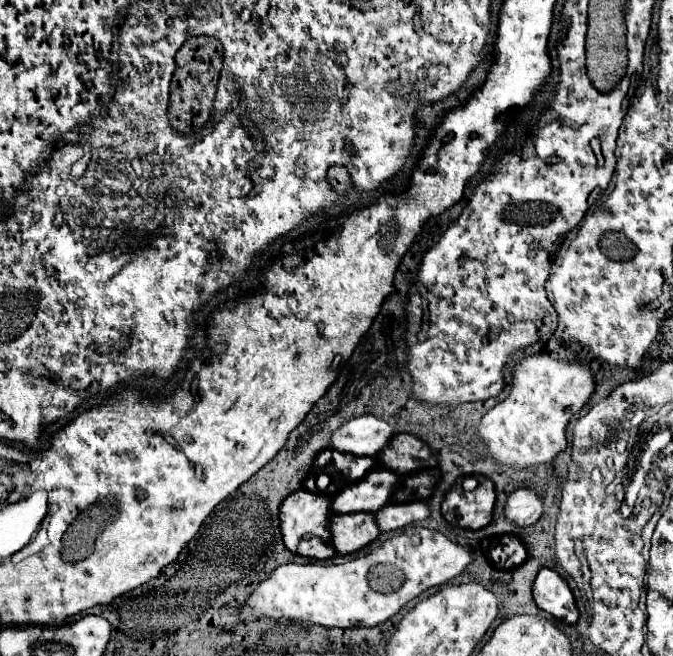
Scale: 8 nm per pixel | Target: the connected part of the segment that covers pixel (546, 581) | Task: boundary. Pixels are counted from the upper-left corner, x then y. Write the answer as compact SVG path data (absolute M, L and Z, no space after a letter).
M543 567L539 571L533 583L533 601L541 611L553 615L563 623L575 625L575 621L579 619L579 611L575 607L575 599L569 585L553 569Z

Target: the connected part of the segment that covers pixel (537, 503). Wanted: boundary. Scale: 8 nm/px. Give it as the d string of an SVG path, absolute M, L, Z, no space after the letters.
M517 489L505 501L505 517L517 527L533 525L541 513L543 503L531 489Z

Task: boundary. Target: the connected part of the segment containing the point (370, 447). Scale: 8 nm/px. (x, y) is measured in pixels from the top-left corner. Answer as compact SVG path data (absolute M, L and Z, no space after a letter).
M359 415L335 429L329 445L341 453L357 457L375 457L389 443L391 437L393 429L389 423L373 415Z

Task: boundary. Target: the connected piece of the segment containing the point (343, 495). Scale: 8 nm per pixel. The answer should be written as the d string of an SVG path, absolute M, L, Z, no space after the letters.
M371 469L371 473L367 473L361 481L339 489L331 499L331 509L333 513L375 513L377 509L387 505L395 483L395 473L389 473L387 469Z

